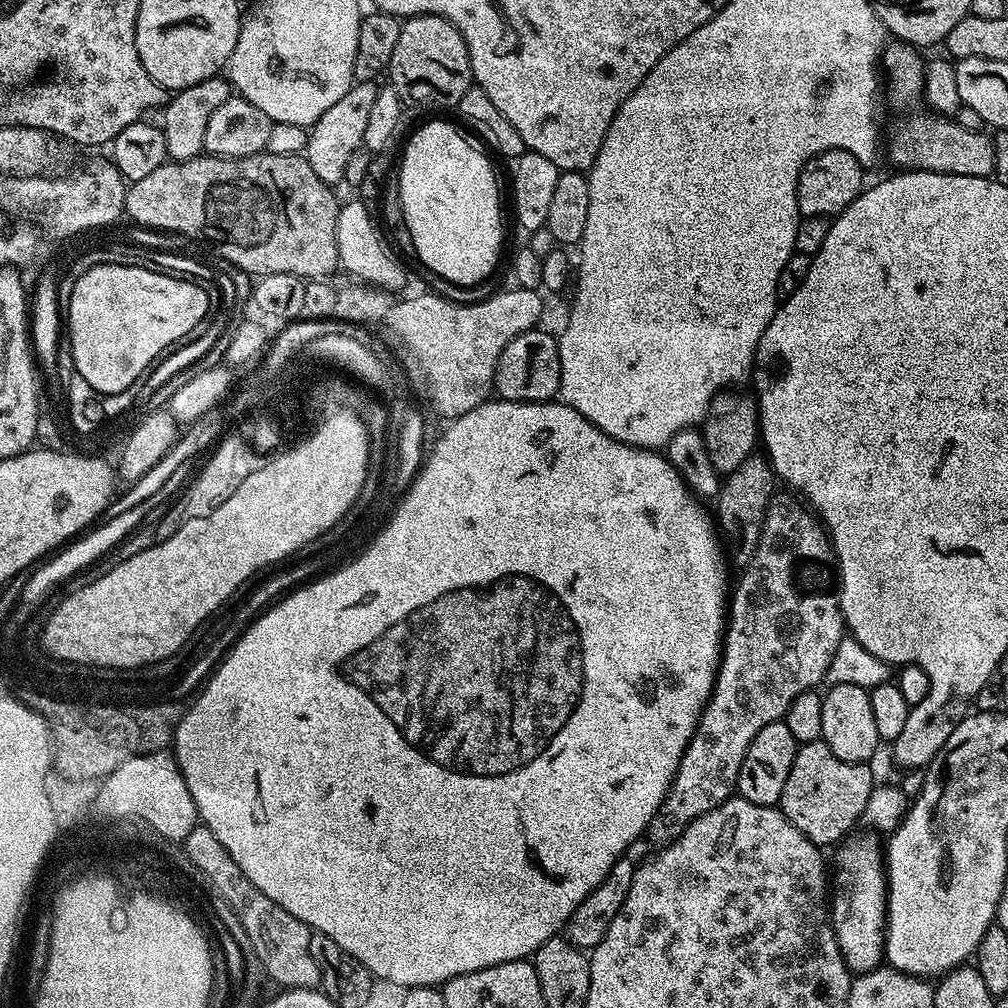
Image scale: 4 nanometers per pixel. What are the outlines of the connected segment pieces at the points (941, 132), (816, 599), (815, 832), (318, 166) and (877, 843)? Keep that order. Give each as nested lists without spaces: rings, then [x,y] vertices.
[[[924,112],[902,117],[888,140],[888,156],[897,164],[897,169],[953,172],[967,176],[992,176],[995,173],[994,146],[984,132],[962,130],[962,126],[958,126],[955,119],[947,115]]]
[[[773,495],[762,522],[758,546],[743,565],[740,585],[731,589],[716,685],[708,705],[700,713],[692,741],[682,754],[670,790],[648,823],[647,839],[652,839],[656,846],[677,840],[690,822],[732,799],[742,770],[742,758],[746,758],[746,750],[758,730],[783,721],[790,702],[794,702],[798,694],[813,691],[816,683],[827,677],[830,658],[834,658],[834,650],[846,639],[844,615],[840,613],[840,601],[834,591],[834,553],[828,530],[795,495],[787,495]]]
[[[823,739],[799,745],[794,766],[790,766],[790,774],[786,777],[786,786],[782,786],[778,807],[791,824],[810,838],[810,842],[818,846],[835,845],[849,835],[847,832],[852,827],[861,823],[874,787],[870,769],[868,764],[842,762]]]
[[[356,82],[318,122],[308,129],[308,147],[306,158],[310,162],[310,170],[322,178],[322,182],[329,186],[339,185],[346,174],[346,162],[350,159],[350,154],[362,147],[364,135],[367,130],[367,123],[370,119],[370,110],[374,106],[378,88],[372,82]]]
[[[866,834],[870,836],[860,836],[857,840],[853,838],[847,839],[844,843],[839,845],[840,853],[836,856],[836,872],[834,868],[834,875],[830,880],[830,915],[832,918],[832,929],[836,935],[838,942],[838,950],[842,950],[842,958],[846,962],[849,972],[853,974],[867,974],[873,972],[874,969],[881,967],[882,961],[885,959],[884,954],[884,927],[888,918],[888,873],[886,871],[886,852],[882,847],[882,840],[879,835]]]

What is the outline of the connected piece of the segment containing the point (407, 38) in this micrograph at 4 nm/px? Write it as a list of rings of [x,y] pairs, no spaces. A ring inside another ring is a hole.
[[[410,16],[400,25],[398,43],[394,45],[394,55],[390,58],[390,66],[386,73],[391,87],[400,93],[401,97],[413,100],[416,104],[429,104],[432,108],[448,108],[459,105],[462,94],[473,87],[472,67],[468,43],[462,38],[459,30],[449,20],[441,16]]]

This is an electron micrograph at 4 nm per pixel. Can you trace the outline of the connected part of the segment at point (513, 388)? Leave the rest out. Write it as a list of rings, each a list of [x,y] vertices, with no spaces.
[[[539,327],[523,332],[502,350],[492,383],[495,395],[501,400],[526,401],[543,404],[551,401],[560,391],[560,342],[555,335],[540,332]]]

